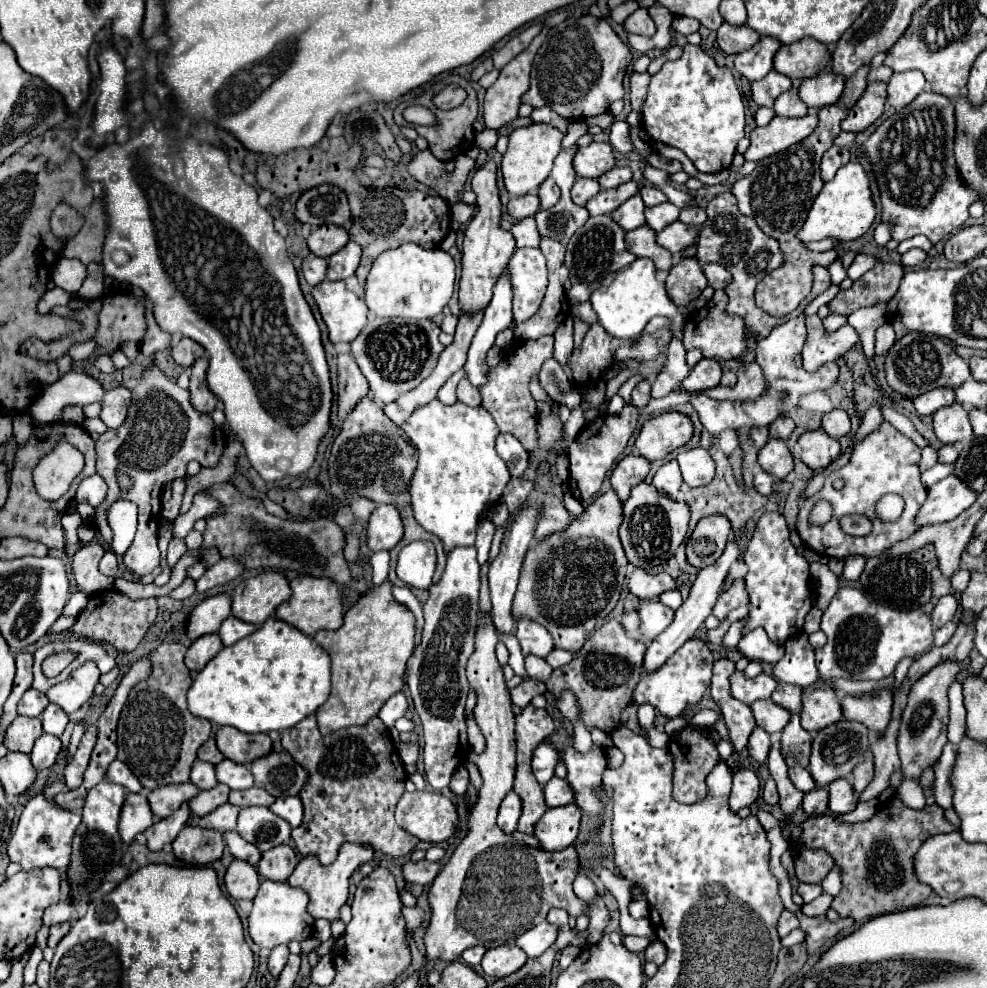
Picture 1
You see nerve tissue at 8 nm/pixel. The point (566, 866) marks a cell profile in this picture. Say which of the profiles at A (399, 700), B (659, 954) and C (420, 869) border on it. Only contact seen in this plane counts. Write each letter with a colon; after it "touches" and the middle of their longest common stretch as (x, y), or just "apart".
A: apart
B: apart
C: touches (433, 878)

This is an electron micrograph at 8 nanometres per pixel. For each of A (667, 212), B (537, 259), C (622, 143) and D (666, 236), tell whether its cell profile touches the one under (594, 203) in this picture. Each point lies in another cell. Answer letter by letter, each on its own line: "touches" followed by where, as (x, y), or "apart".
A: apart
B: apart
C: apart
D: apart

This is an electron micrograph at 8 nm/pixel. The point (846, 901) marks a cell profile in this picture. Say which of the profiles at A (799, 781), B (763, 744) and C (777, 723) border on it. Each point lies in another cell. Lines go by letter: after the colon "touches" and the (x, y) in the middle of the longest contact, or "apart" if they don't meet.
A: apart
B: apart
C: apart

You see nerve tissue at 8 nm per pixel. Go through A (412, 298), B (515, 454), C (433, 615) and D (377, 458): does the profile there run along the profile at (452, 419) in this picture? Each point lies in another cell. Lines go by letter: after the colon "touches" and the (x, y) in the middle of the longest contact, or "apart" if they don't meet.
A: apart
B: touches (501, 456)
C: touches (460, 547)
D: touches (409, 496)

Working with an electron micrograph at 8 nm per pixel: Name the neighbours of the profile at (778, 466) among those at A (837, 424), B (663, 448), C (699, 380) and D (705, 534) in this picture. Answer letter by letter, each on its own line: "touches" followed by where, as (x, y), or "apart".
A: apart
B: apart
C: apart
D: apart

